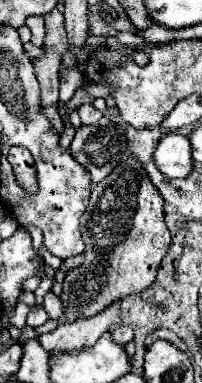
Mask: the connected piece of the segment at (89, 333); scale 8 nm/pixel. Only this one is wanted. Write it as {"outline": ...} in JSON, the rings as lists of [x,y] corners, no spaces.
{"outline":[[[114,302],[102,314],[88,318],[88,320],[76,320],[72,324],[58,326],[54,332],[42,334],[38,340],[42,348],[50,354],[80,352],[96,344],[98,338],[110,328],[110,324],[118,322],[118,312],[120,312],[120,302]]]}

